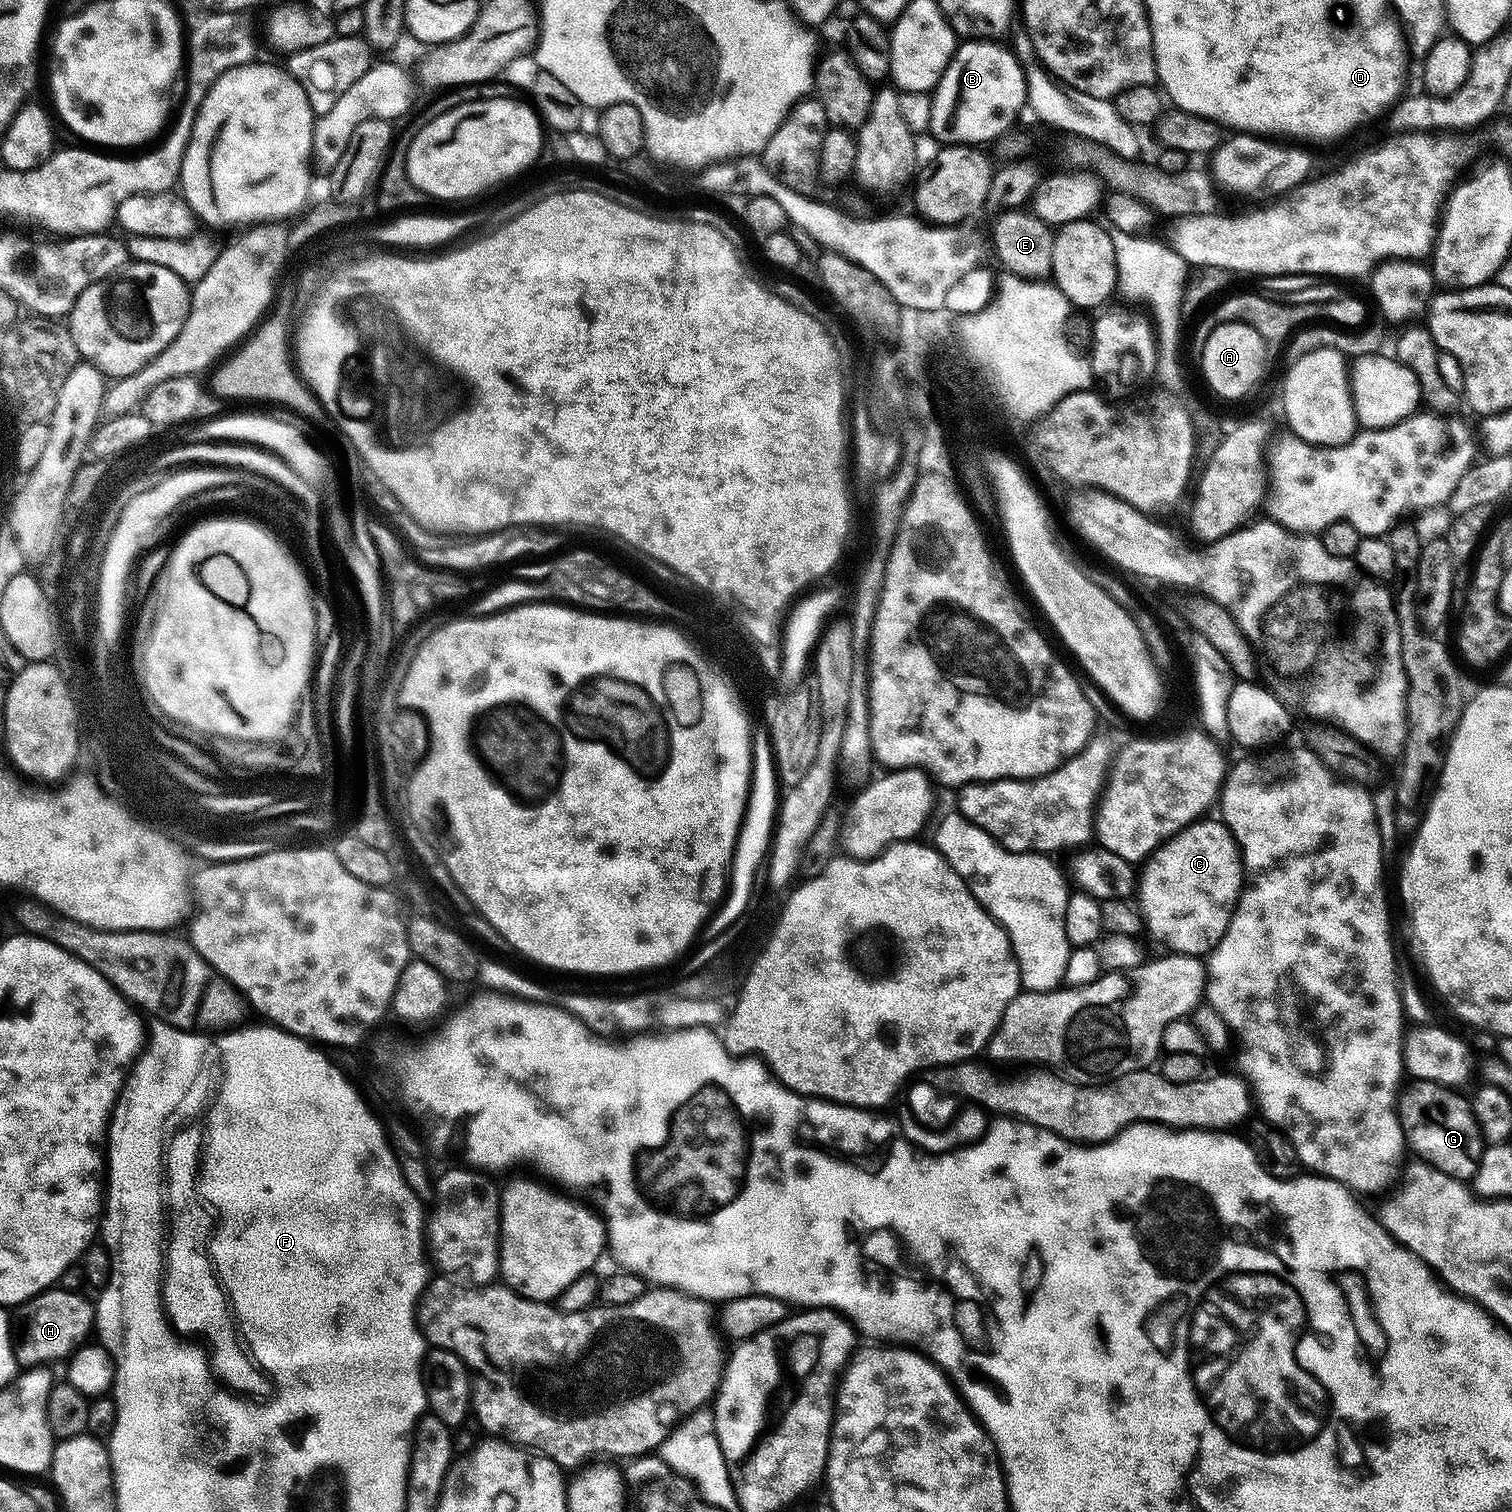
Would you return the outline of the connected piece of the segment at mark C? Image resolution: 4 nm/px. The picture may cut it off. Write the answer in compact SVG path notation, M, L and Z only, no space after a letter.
M1201 818L1195 820L1190 826L1186 826L1180 832L1176 832L1168 840L1164 841L1147 860L1143 861L1142 867L1138 872L1138 897L1140 896L1140 904L1138 903L1138 911L1142 917L1143 927L1148 927L1148 932L1160 944L1165 944L1165 949L1171 950L1173 953L1181 956L1199 956L1212 951L1216 944L1222 938L1222 934L1226 934L1226 926L1232 917L1232 911L1236 908L1236 903L1240 900L1240 889L1244 887L1246 873L1244 870L1244 862L1240 859L1240 848L1236 844L1236 839L1232 837L1232 831L1224 825L1223 819L1208 820L1209 818Z

